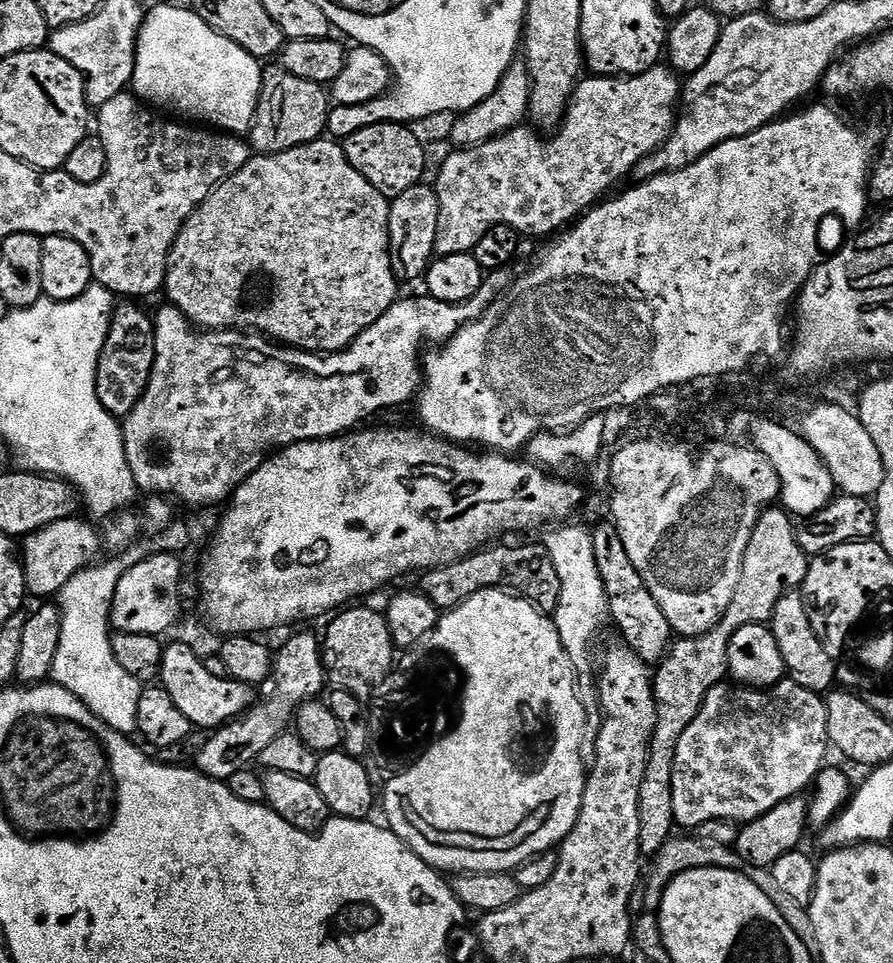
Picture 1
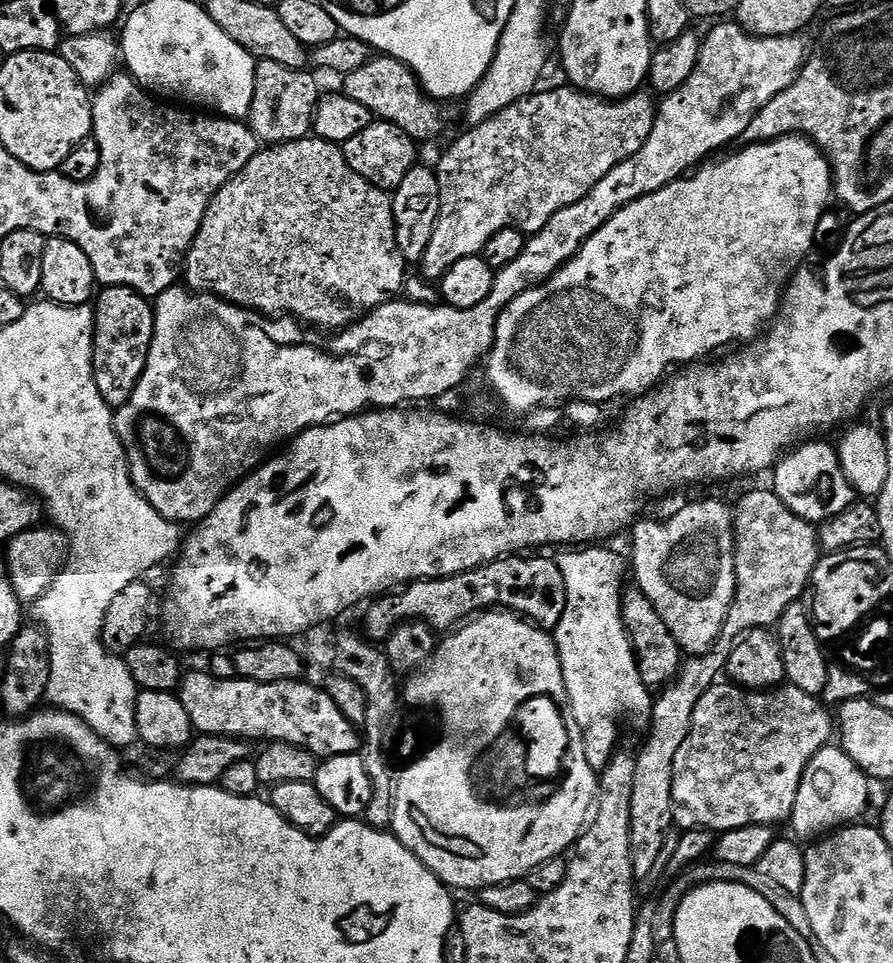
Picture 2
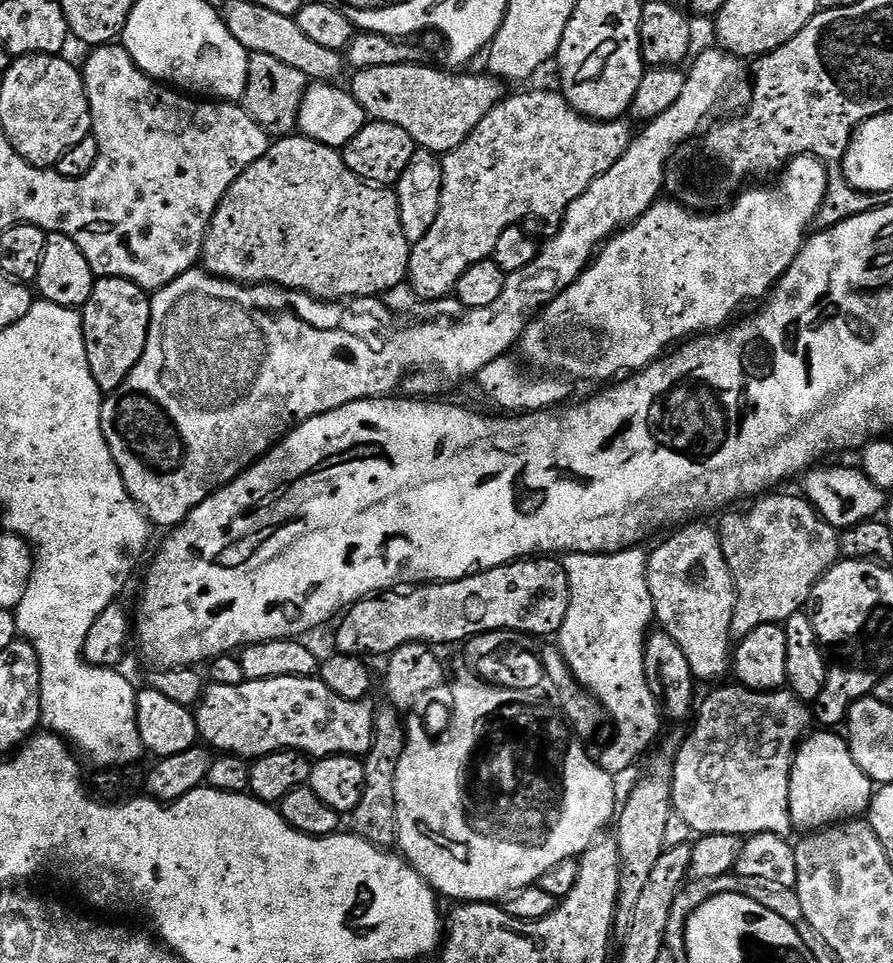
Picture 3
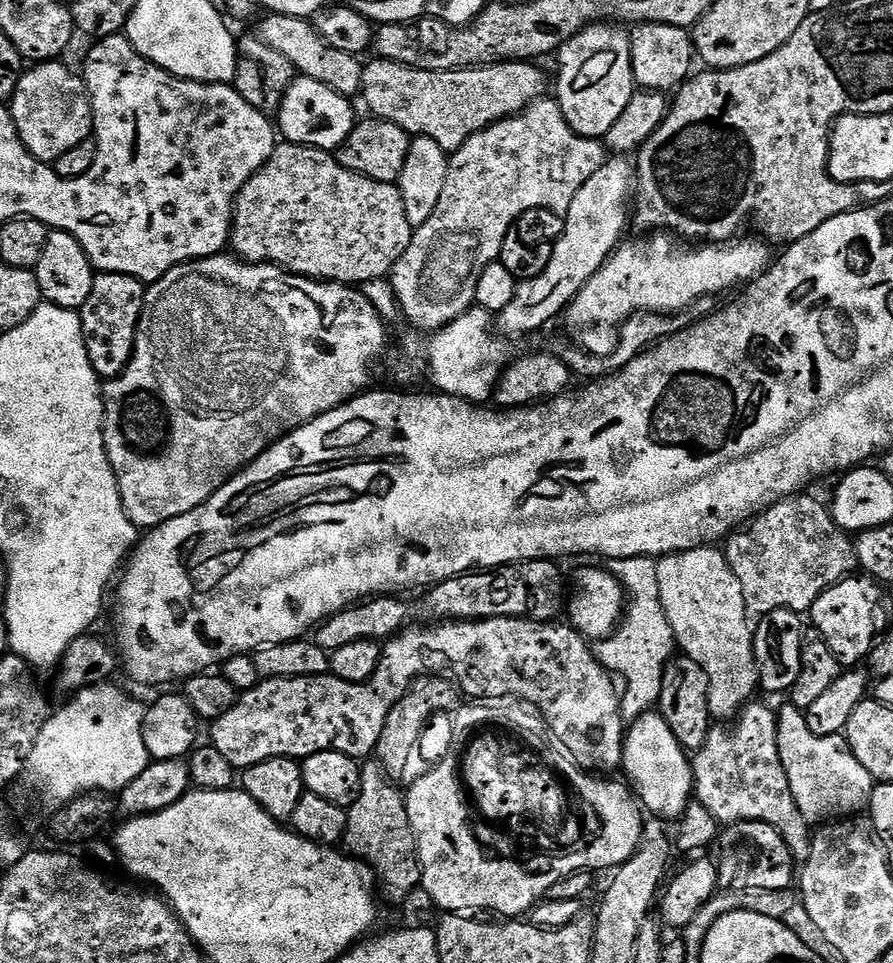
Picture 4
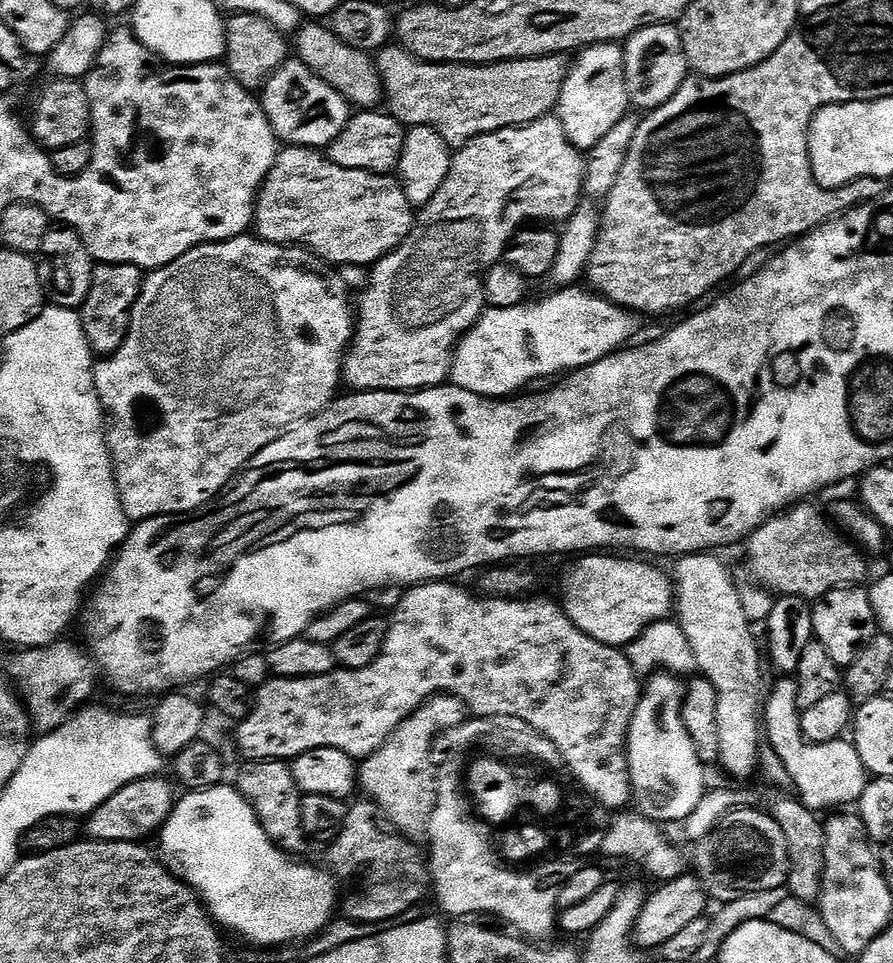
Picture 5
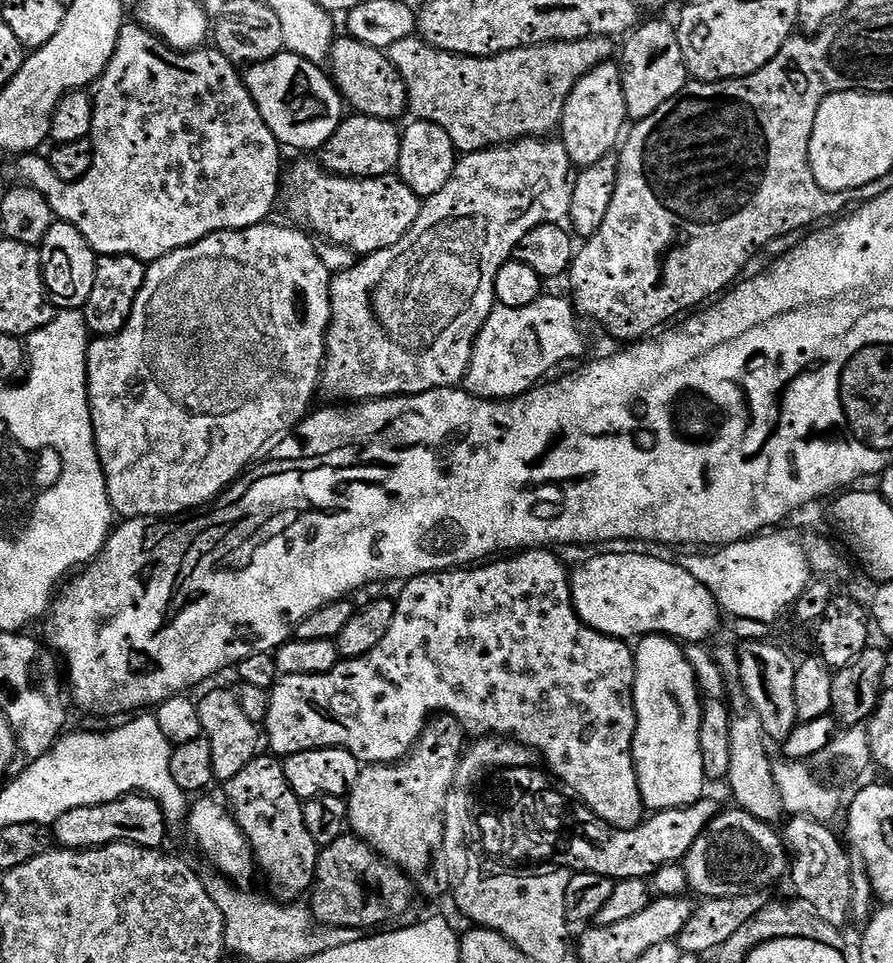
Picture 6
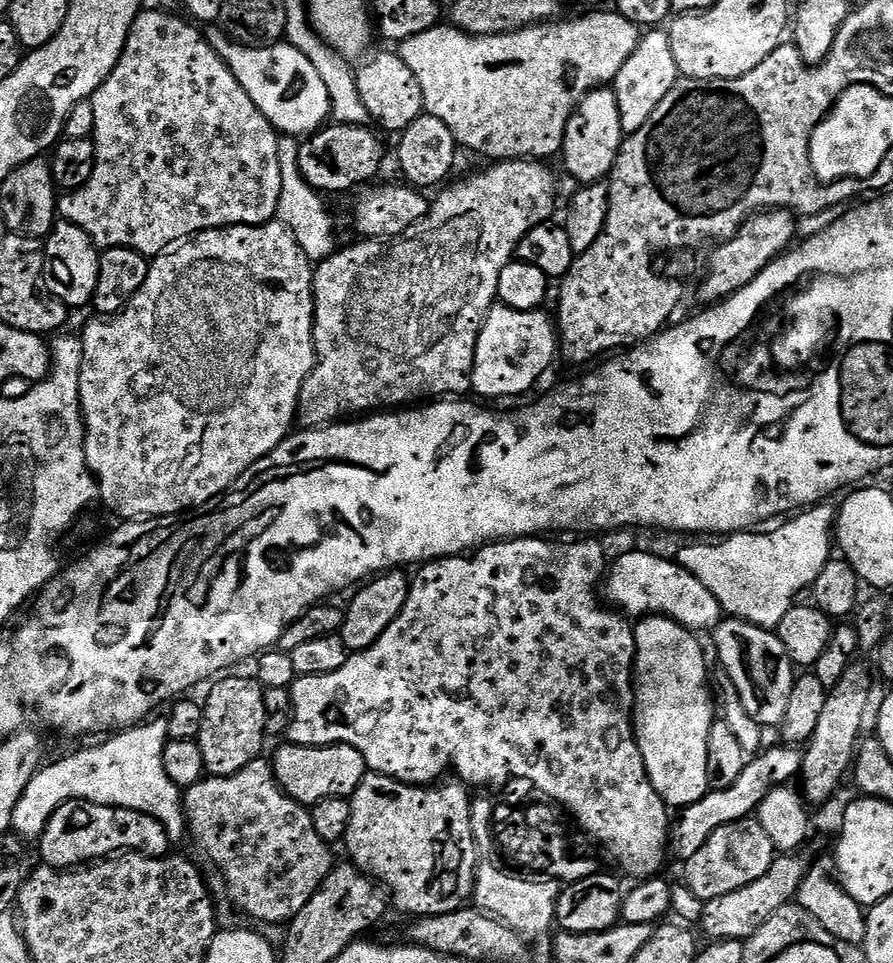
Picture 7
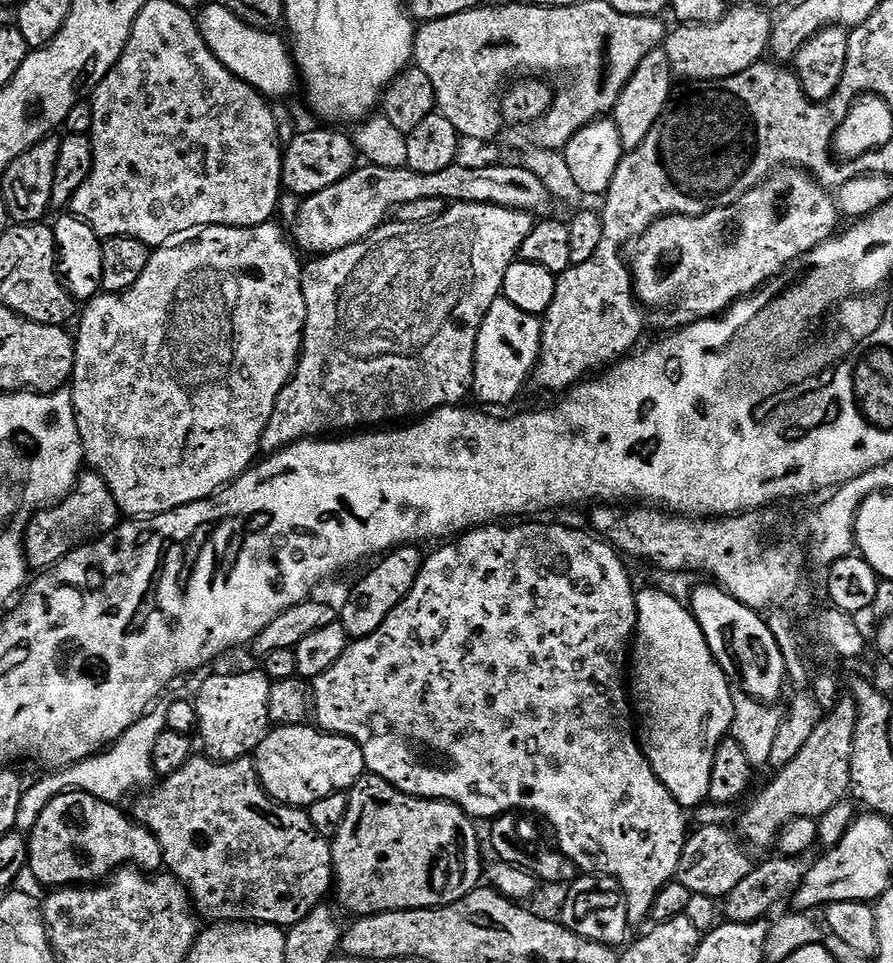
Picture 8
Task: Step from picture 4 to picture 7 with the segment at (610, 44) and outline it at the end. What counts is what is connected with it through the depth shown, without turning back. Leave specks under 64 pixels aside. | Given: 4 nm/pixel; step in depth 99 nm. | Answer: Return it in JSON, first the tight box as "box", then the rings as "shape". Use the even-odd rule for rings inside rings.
{"box":[564,87,626,185],"shape":[[[611,87],[596,88],[577,106],[570,118],[564,135],[564,168],[580,180],[581,185],[601,183],[611,173],[624,143],[626,134],[622,130],[622,118],[618,118],[618,98]]]}

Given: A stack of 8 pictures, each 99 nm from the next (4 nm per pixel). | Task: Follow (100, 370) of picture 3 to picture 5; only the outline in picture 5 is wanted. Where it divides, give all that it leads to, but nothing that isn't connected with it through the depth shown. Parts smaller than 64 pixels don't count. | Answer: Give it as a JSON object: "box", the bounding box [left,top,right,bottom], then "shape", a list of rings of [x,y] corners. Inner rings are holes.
{"box":[82,263,145,357],"shape":[[[97,263],[93,267],[90,294],[84,299],[82,305],[84,333],[93,353],[106,357],[117,352],[122,346],[130,326],[132,311],[138,302],[145,279],[145,273],[141,268],[133,264]]]}

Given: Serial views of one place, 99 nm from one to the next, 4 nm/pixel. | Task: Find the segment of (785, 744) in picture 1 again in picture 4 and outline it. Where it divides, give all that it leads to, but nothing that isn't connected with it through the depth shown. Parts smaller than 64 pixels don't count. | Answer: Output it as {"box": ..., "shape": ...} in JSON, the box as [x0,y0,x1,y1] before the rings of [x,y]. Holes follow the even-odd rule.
{"box":[691,703,812,862],"shape":[[[756,703],[745,704],[727,726],[713,726],[706,742],[691,757],[694,800],[724,826],[737,820],[757,820],[774,826],[788,844],[793,861],[802,862],[812,849],[812,832],[794,802],[778,754],[778,712],[768,704]]]}

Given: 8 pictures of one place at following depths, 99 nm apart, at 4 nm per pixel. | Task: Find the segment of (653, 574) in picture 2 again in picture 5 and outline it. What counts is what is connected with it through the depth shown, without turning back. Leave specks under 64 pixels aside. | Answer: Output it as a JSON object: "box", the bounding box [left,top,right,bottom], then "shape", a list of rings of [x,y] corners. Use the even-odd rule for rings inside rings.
{"box":[674,554,764,776],"shape":[[[693,554],[690,556],[681,556],[675,561],[676,574],[674,573],[675,587],[675,607],[674,616],[678,621],[682,634],[686,638],[686,642],[690,642],[690,650],[694,650],[694,658],[699,675],[703,679],[708,680],[714,686],[714,690],[718,694],[718,746],[720,747],[719,767],[724,767],[732,776],[748,776],[752,771],[756,772],[760,763],[760,746],[762,743],[762,692],[760,696],[760,687],[763,686],[764,680],[760,677],[760,656],[762,660],[762,648],[756,645],[756,640],[752,637],[753,625],[746,618],[746,610],[742,606],[742,598],[740,597],[741,589],[736,588],[736,584],[732,581],[732,576],[728,573],[728,568],[719,560],[716,554]]]}

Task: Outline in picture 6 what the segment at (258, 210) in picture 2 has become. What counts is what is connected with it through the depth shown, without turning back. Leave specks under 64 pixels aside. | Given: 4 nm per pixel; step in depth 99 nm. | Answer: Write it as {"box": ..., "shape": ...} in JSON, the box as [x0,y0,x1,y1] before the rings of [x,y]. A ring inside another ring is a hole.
{"box":[292,159,421,254],"shape":[[[312,159],[293,166],[292,184],[300,195],[300,212],[308,219],[307,227],[313,233],[321,232],[326,239],[333,240],[352,252],[360,252],[356,254],[377,252],[394,246],[394,242],[401,240],[410,230],[410,226],[418,222],[421,197],[416,196],[414,190],[410,190],[410,186],[406,186],[406,182],[396,174],[357,180],[355,176],[335,176],[332,172],[326,172],[315,159]]]}

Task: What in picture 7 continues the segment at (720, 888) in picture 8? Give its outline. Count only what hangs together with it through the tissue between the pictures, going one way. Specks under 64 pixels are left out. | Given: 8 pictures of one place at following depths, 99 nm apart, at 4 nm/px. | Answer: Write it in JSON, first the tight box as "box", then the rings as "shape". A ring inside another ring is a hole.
{"box":[682,818,777,900],"shape":[[[749,818],[730,822],[714,830],[714,834],[710,834],[710,838],[702,842],[702,847],[695,852],[694,858],[683,861],[682,884],[700,900],[719,898],[758,880],[774,863],[777,855],[774,842],[770,842],[766,830],[762,830],[759,819]]]}

